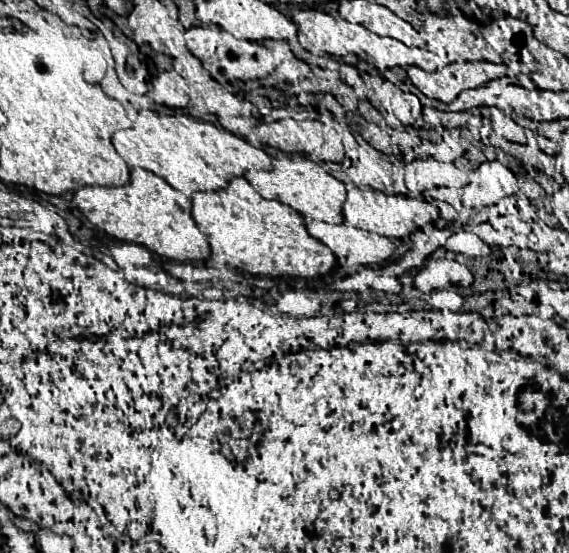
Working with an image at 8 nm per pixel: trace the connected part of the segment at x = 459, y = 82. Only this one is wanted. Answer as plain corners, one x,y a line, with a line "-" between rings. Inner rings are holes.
490,60
484,61
465,61
455,62
455,64
447,64
443,68
439,68
437,72
429,74
417,66
411,66
407,68
407,74
409,74
409,80
413,82
413,86
425,94
427,98
435,98
435,100
441,100
441,102
451,102
453,98
457,98
457,94
461,94
463,90
469,90
469,88
477,88
479,86
485,86
488,83
492,83
493,93
501,93
504,87
510,84
517,84
515,78
509,78
509,66
503,63
502,60

